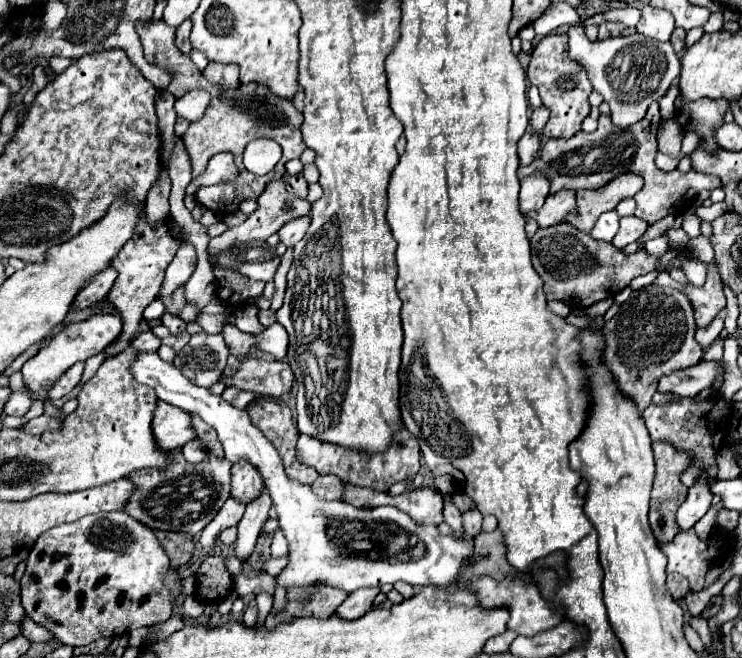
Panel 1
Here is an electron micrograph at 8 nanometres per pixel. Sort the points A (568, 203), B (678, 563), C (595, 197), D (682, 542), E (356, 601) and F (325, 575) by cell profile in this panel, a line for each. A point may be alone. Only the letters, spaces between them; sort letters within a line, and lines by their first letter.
A
B D
C
E
F

